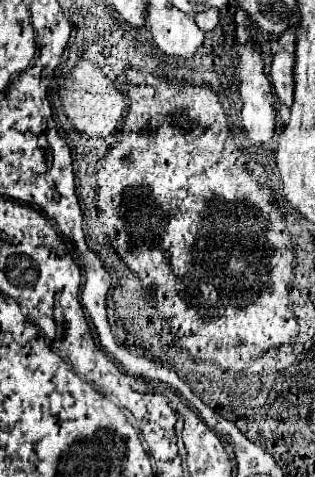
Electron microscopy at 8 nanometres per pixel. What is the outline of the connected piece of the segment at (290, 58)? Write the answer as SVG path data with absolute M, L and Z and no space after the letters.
M287 30L281 34L277 42L277 54L273 56L271 64L271 82L279 100L291 108L293 104L293 64L295 64L295 30Z

